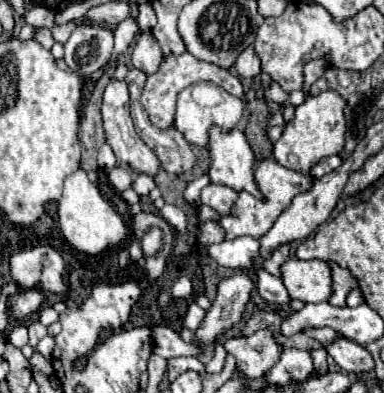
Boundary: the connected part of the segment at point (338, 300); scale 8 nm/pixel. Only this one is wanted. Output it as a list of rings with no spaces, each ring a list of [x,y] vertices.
[[[333,261],[327,262],[332,270],[332,296],[329,299],[329,303],[333,306],[343,307],[345,305],[345,299],[349,295],[349,291],[353,291],[357,287],[357,281],[355,277],[344,269],[333,263]]]

